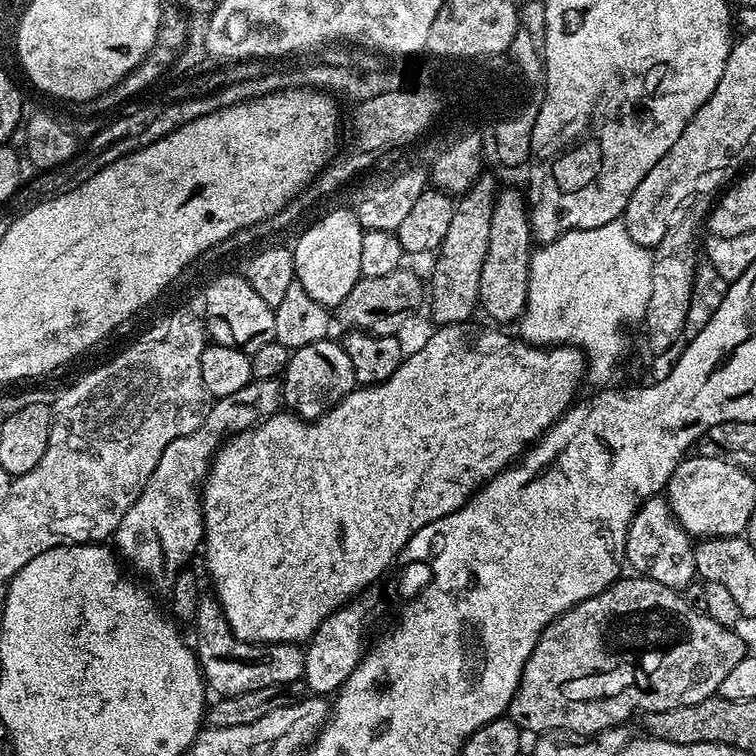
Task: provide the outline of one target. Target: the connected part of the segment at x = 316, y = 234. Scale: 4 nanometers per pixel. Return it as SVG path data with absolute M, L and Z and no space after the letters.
M336 208L316 220L300 237L292 248L295 281L300 283L306 294L323 304L328 310L335 309L346 298L354 284L361 278L362 238L365 230L360 227L355 211Z

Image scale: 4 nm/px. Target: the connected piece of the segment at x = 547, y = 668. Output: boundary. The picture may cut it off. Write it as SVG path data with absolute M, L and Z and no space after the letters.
M632 574L629 577L629 580L627 578L617 580L615 584L611 584L594 598L576 604L569 612L564 612L554 623L544 629L540 641L534 646L534 650L522 670L520 688L514 694L512 704L507 710L507 715L520 729L528 731L529 728L532 734L550 730L570 730L571 732L580 732L584 736L593 736L595 732L601 732L619 724L627 725L628 719L635 712L643 714L674 710L678 706L694 706L694 702L702 702L706 698L717 695L722 686L722 678L726 678L726 674L730 674L730 670L734 670L734 666L738 666L738 662L742 662L742 658L746 655L746 648L744 648L743 638L738 634L739 631L714 622L703 612L692 610L685 602L683 595L675 588L662 586L662 582L654 582L648 576Z

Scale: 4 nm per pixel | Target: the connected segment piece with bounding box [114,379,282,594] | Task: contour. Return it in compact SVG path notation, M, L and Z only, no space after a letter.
M252 379L237 393L213 399L198 430L182 438L174 438L174 442L162 450L162 458L158 458L154 474L150 474L135 502L128 507L126 514L122 514L122 522L118 522L114 537L115 551L123 559L125 556L142 575L148 576L147 583L157 593L171 593L176 575L189 567L188 559L195 552L197 555L201 547L204 510L200 487L208 479L216 449L225 438L255 428L281 411L281 385L280 380Z

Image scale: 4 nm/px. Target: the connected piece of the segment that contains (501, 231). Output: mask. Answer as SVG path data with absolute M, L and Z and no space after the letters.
M501 187L496 193L496 201L494 202L494 218L490 218L490 247L486 250L486 262L482 264L482 282L480 283L480 308L482 309L482 312L485 312L485 314L489 316L490 319L497 320L497 322L492 321L497 325L508 326L504 324L510 323L511 320L513 320L513 322L519 321L521 317L523 317L524 308L528 305L528 275L530 274L530 266L532 265L532 253L534 251L533 244L534 237L532 235L530 209L525 193L521 191L521 189L519 192L516 188Z

